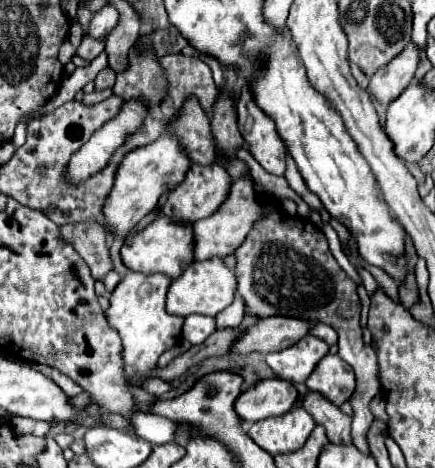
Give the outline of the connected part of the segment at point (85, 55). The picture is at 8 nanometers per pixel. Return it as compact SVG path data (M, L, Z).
M84 36L84 38L82 38L82 44L80 44L80 48L78 48L76 54L78 54L82 60L92 62L102 50L104 50L104 44L102 44L100 40L92 40L92 38Z

